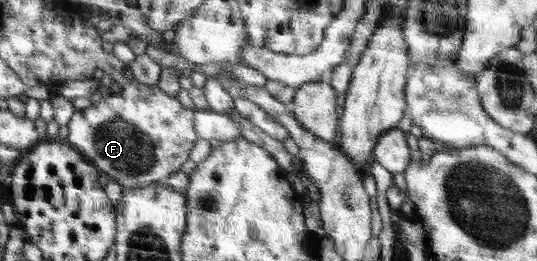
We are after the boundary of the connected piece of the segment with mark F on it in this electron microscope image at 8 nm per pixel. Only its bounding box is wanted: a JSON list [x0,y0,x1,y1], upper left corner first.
[66,79,199,189]

